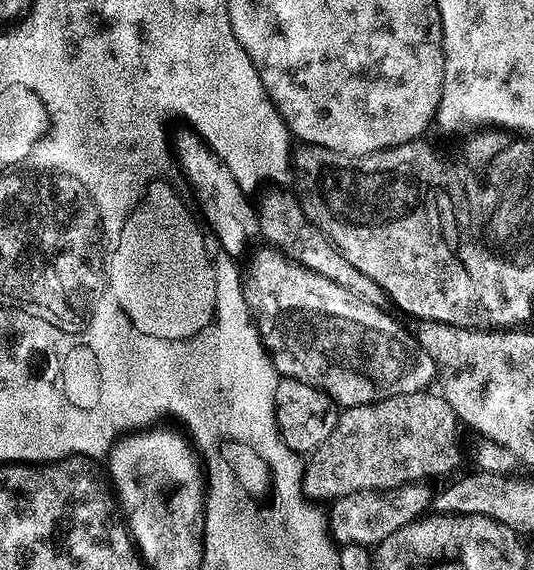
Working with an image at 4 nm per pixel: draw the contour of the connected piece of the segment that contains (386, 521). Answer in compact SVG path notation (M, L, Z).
M416 481L391 490L361 490L333 499L328 506L330 537L338 544L355 542L367 548L377 546L388 536L392 536L392 532L423 517L431 509L432 490L426 486L429 485Z

